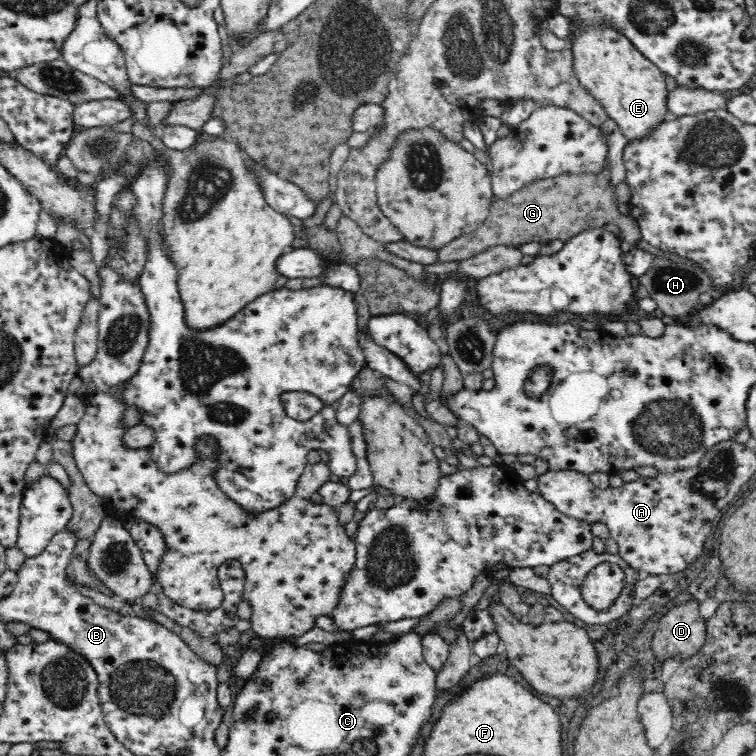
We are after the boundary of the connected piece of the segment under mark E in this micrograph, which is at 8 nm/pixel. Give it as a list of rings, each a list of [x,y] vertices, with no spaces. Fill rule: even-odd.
[[[580,21],[570,22],[573,32],[568,34],[567,43],[580,84],[604,107],[626,140],[646,138],[660,122],[670,117],[666,109],[669,92],[664,73],[610,25],[582,27]]]

